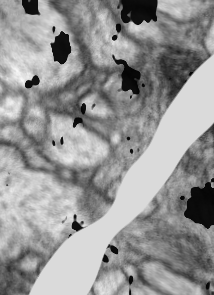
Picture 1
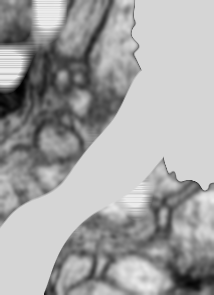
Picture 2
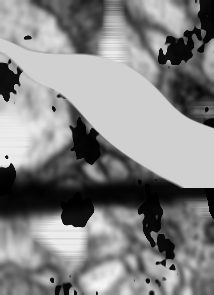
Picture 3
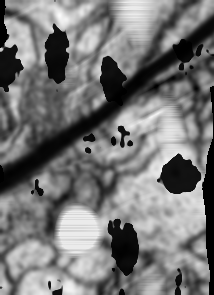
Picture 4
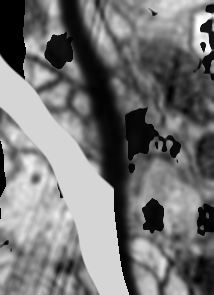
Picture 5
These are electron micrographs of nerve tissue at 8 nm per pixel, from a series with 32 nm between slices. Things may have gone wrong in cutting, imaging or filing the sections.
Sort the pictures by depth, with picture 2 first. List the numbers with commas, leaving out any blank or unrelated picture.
2, 5, 4, 1, 3

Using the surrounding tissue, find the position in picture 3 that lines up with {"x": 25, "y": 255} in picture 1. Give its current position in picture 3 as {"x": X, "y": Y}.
{"x": 45, "y": 268}

